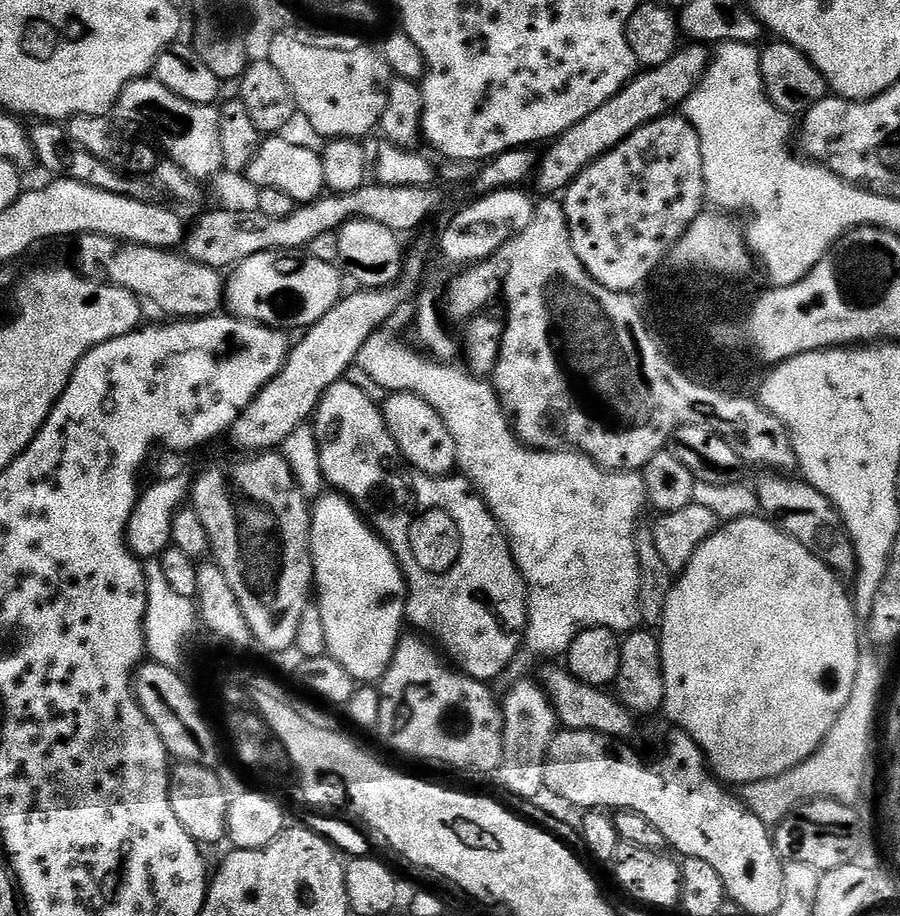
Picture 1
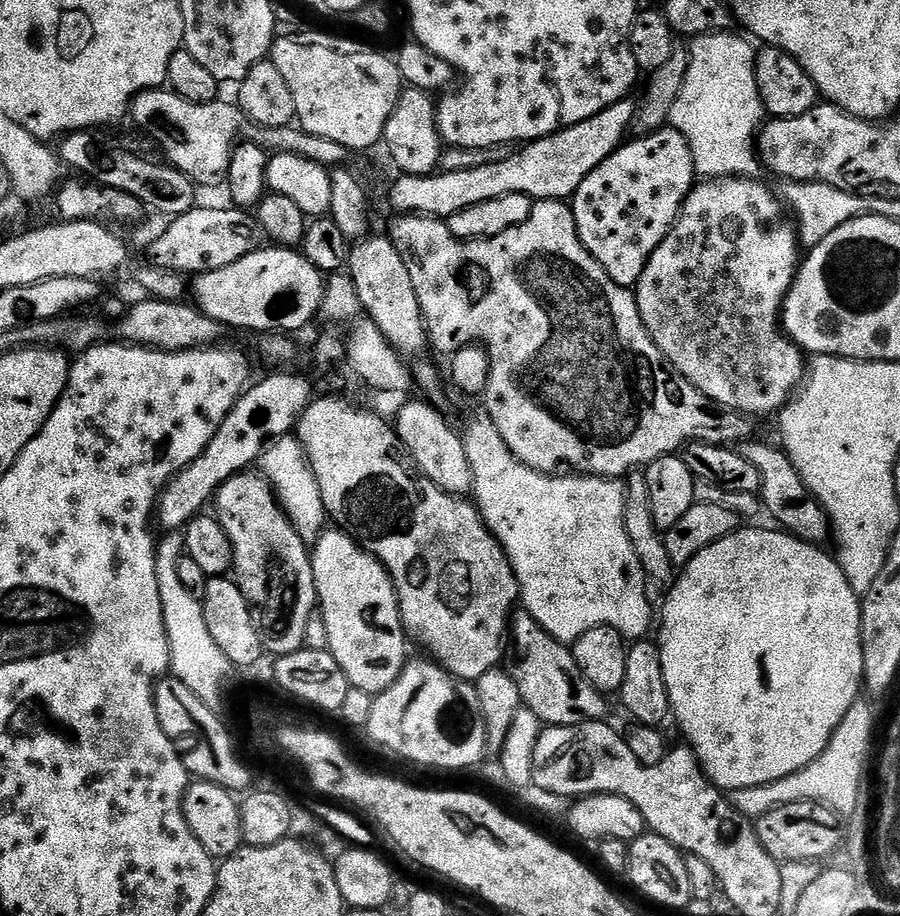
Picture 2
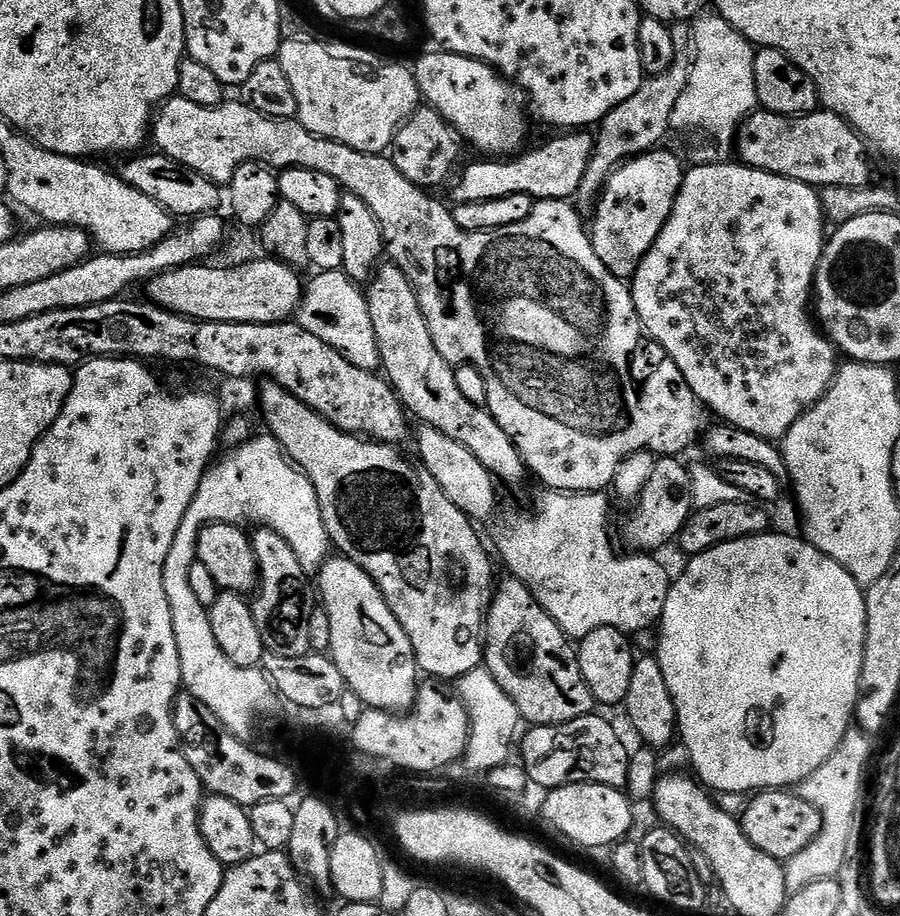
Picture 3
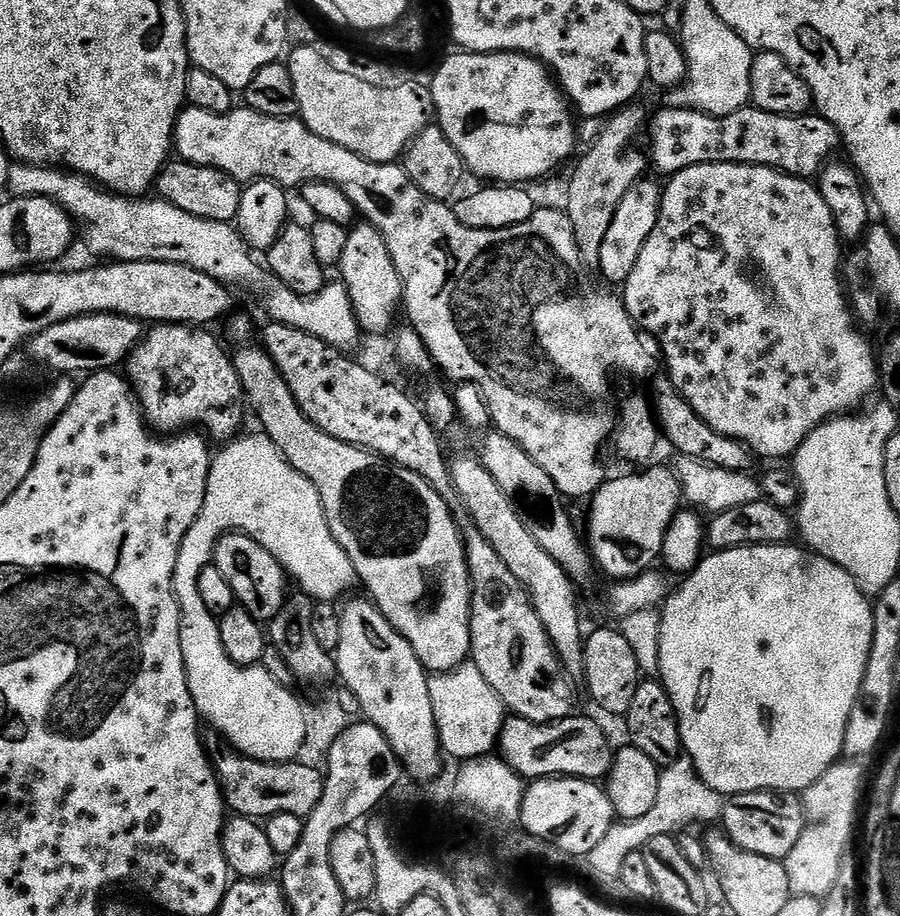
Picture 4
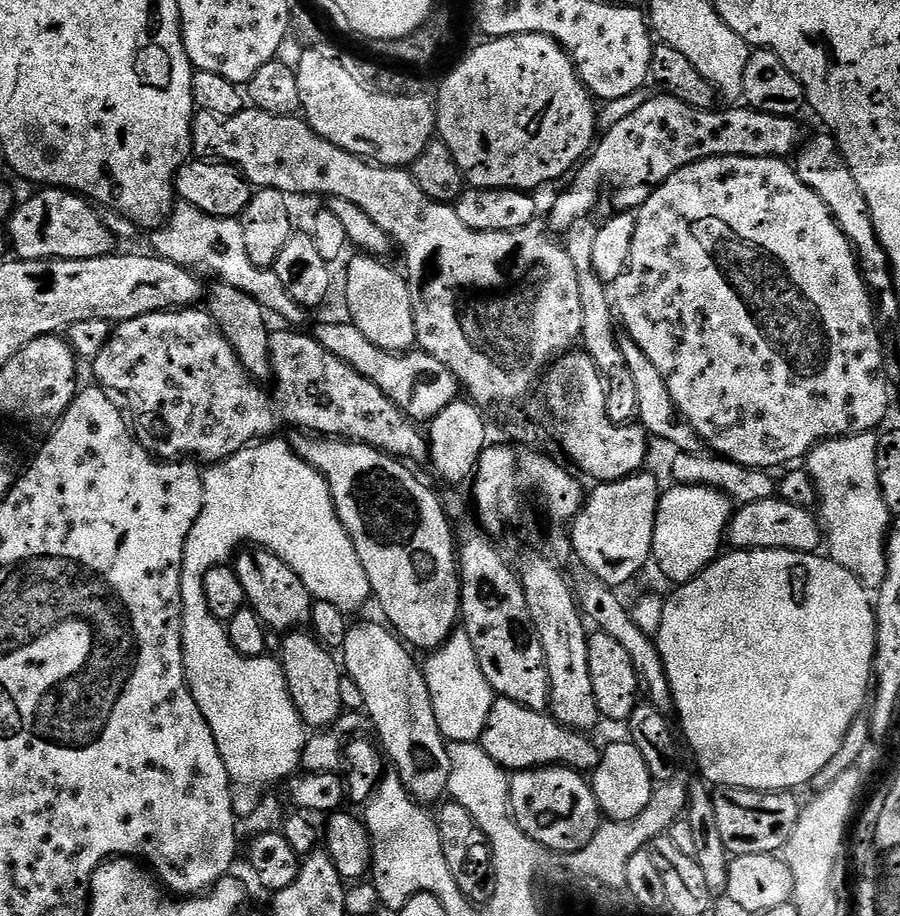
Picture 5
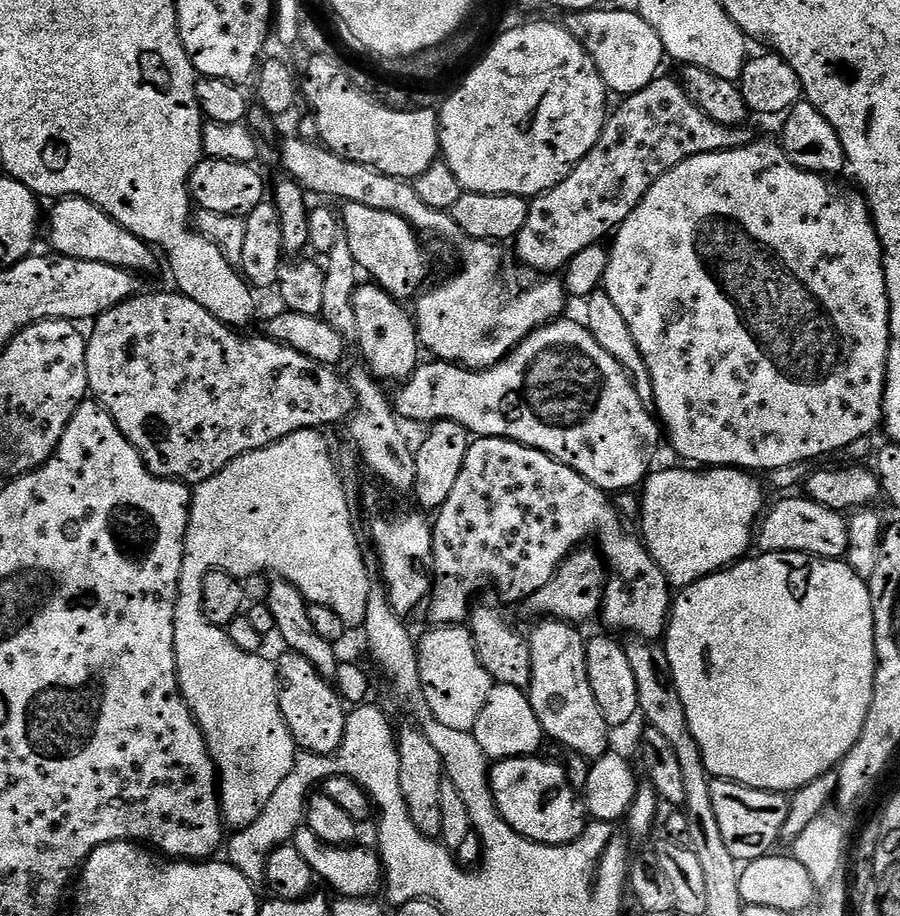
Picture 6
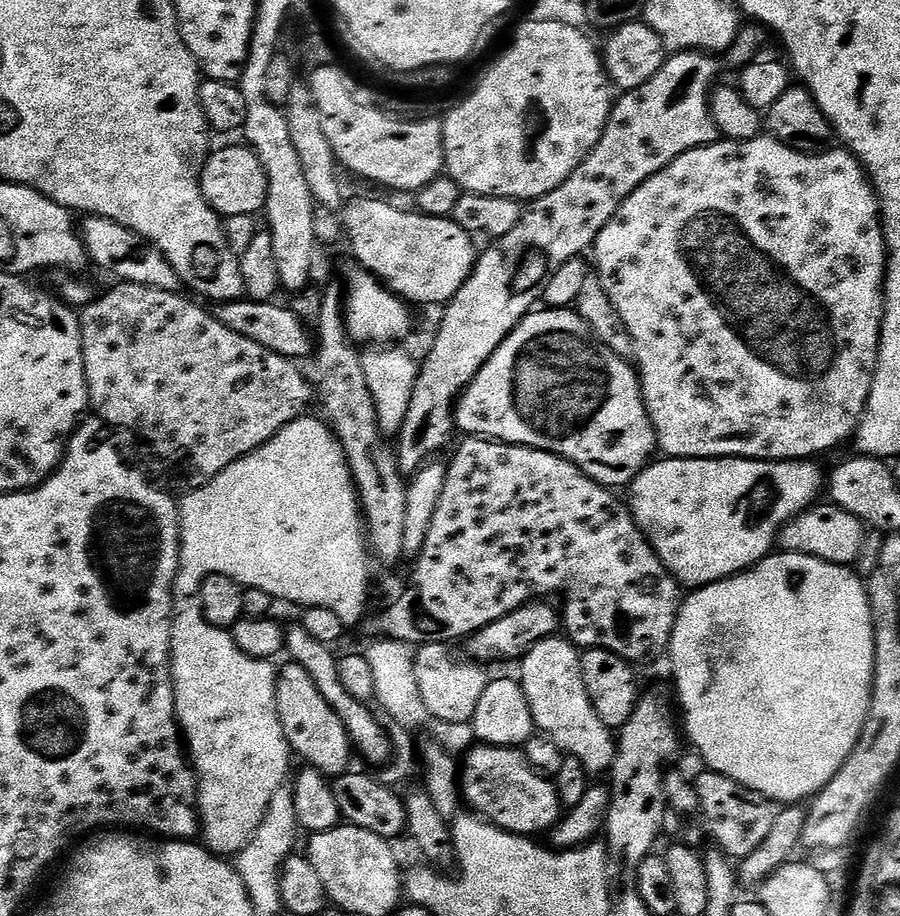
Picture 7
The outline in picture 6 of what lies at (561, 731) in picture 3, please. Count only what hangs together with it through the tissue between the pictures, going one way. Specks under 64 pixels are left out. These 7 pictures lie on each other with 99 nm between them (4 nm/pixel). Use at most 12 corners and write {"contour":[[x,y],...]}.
{"contour":[[493,683],[471,733],[492,762],[535,756],[544,727],[525,689]]}

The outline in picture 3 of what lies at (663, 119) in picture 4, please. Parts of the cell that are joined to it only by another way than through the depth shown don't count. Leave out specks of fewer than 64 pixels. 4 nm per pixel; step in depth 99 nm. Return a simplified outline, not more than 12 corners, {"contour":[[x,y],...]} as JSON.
{"contour":[[757,110],[739,159],[825,188],[866,188],[866,141],[838,114]]}

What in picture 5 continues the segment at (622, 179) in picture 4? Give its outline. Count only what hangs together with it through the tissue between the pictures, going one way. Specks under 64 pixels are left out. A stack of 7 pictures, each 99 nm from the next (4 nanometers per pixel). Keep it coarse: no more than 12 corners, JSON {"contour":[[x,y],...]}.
{"contour":[[599,225],[564,233],[582,301],[581,345],[605,380],[612,424],[635,417],[637,394],[593,265]]}

